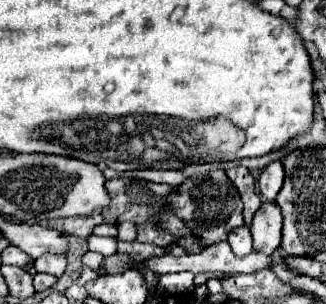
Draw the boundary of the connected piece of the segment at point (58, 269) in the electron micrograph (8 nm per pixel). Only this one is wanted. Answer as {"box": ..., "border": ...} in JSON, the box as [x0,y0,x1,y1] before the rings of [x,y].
{"box":[34,254,66,278],"border":[[[44,254],[34,260],[34,268],[36,268],[36,272],[48,272],[58,278],[66,270],[66,258],[56,256],[56,254]]]}

